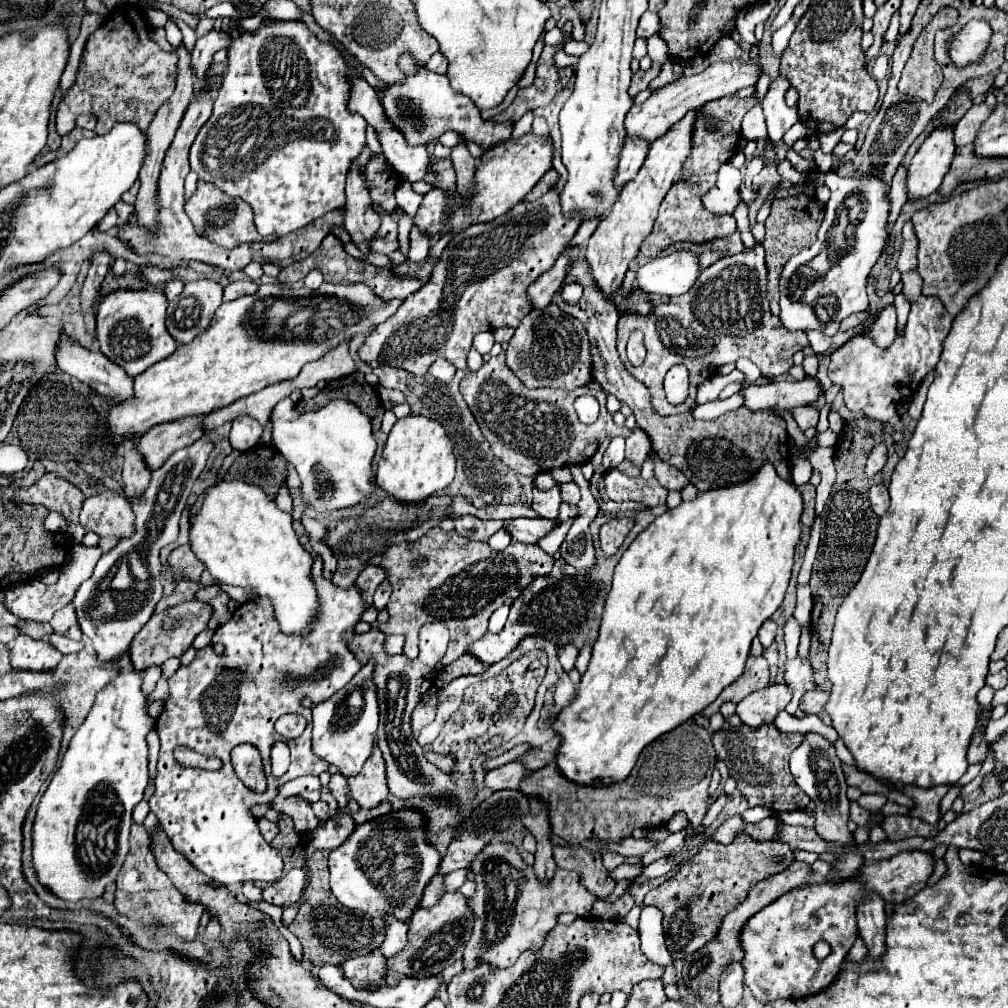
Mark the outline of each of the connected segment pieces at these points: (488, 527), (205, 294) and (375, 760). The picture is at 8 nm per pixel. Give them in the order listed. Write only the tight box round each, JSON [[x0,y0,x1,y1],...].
[[454,515,504,542],[166,279,222,343],[348,747,388,807]]

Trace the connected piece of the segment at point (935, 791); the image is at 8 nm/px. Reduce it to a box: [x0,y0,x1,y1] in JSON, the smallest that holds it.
[902,785,954,825]

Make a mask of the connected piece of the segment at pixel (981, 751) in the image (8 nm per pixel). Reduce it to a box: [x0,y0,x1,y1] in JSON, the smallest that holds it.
[968,735,988,763]

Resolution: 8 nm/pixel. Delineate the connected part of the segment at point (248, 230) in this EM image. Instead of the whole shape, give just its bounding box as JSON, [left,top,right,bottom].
[184,181,270,249]

